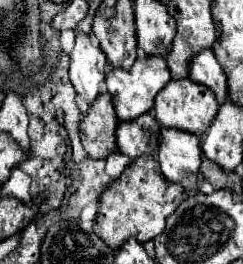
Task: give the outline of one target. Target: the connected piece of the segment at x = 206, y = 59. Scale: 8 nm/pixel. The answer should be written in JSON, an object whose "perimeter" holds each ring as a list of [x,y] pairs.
{"perimeter":[[[207,48],[201,50],[193,60],[189,60],[189,80],[207,86],[219,102],[227,100],[225,74],[221,72],[221,66],[217,64],[213,52],[209,52]]]}

